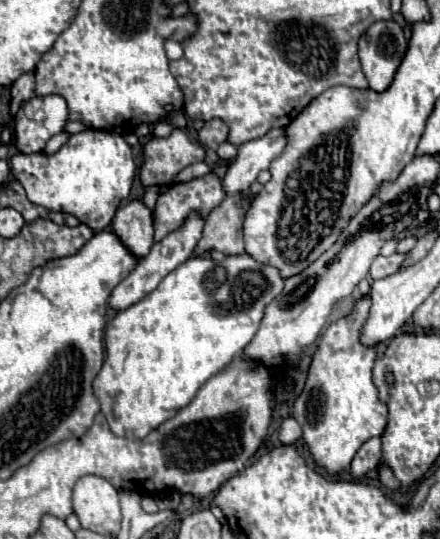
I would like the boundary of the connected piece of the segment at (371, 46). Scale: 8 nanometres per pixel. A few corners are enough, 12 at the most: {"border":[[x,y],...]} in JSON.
{"border":[[394,19],[376,21],[358,41],[370,89],[388,89],[406,37]]}

